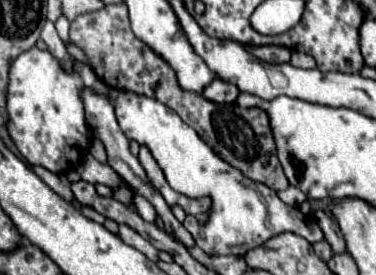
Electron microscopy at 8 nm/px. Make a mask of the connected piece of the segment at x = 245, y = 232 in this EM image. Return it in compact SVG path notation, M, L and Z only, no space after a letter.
M121 92L115 100L115 114L123 134L129 140L137 140L139 144L145 144L151 150L153 158L161 166L173 190L189 198L203 198L203 196L213 198L213 210L205 226L201 226L193 216L187 216L183 222L185 228L193 234L197 246L207 254L245 256L249 248L257 248L269 238L283 232L299 234L311 244L323 240L323 232L319 230L319 224L311 216L303 216L299 208L287 206L277 196L275 190L271 190L261 182L249 180L237 168L219 158L199 138L199 134L191 126L187 126L179 118L179 114L175 114L169 106L161 104L155 98L139 96L133 92Z

